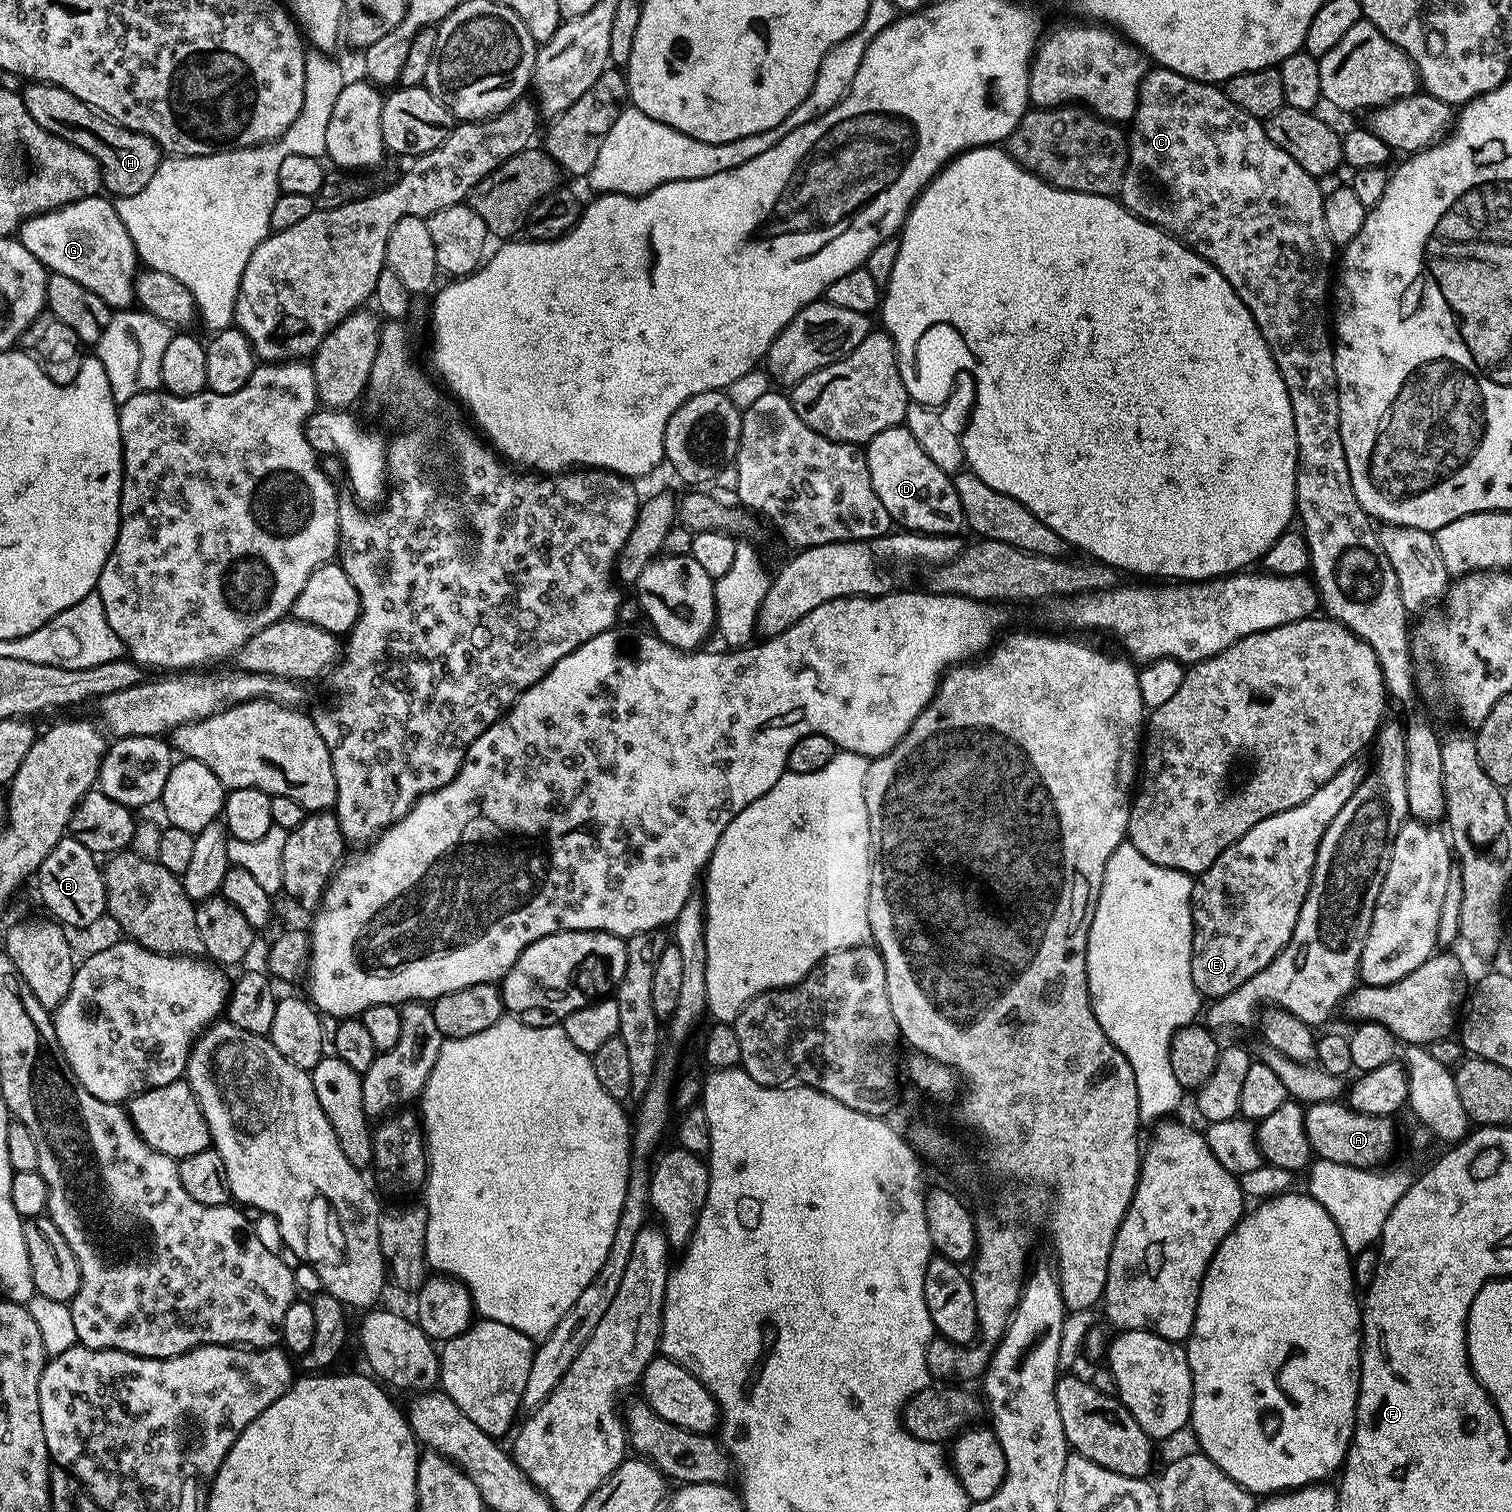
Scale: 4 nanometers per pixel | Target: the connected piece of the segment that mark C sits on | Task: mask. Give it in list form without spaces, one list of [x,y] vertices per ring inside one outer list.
[[[1159,66],[1153,67],[1144,75],[1144,81],[1140,83],[1140,98],[1136,107],[1136,115],[1130,121],[1130,135],[1128,139],[1128,164],[1121,179],[1118,199],[1129,212],[1132,212],[1140,220],[1161,228],[1170,236],[1175,236],[1181,244],[1197,252],[1206,262],[1210,262],[1234,286],[1238,298],[1248,308],[1255,322],[1257,330],[1262,334],[1270,354],[1282,378],[1286,382],[1286,394],[1290,394],[1290,406],[1294,410],[1294,434],[1298,438],[1298,466],[1296,467],[1296,516],[1299,527],[1302,529],[1303,538],[1308,544],[1310,565],[1310,576],[1316,585],[1319,603],[1325,608],[1331,619],[1338,621],[1342,626],[1350,629],[1355,636],[1378,658],[1378,666],[1384,679],[1384,689],[1388,691],[1391,703],[1401,704],[1408,708],[1416,700],[1417,679],[1414,677],[1414,665],[1412,663],[1412,642],[1410,639],[1410,614],[1402,602],[1402,594],[1398,590],[1398,574],[1394,574],[1394,566],[1390,566],[1390,558],[1380,545],[1380,538],[1377,529],[1374,527],[1372,517],[1367,516],[1358,506],[1358,498],[1354,498],[1354,486],[1350,482],[1350,466],[1346,466],[1346,450],[1342,446],[1342,434],[1340,433],[1340,395],[1338,394],[1338,382],[1336,381],[1336,354],[1334,351],[1334,340],[1330,335],[1330,304],[1328,308],[1328,283],[1334,280],[1334,256],[1332,251],[1334,245],[1330,234],[1326,230],[1326,218],[1324,217],[1325,194],[1319,189],[1317,177],[1311,176],[1286,150],[1274,146],[1266,134],[1263,123],[1255,120],[1246,110],[1234,106],[1230,98],[1226,98],[1223,87],[1206,84],[1203,80],[1191,80],[1182,74],[1172,72],[1168,68]]]

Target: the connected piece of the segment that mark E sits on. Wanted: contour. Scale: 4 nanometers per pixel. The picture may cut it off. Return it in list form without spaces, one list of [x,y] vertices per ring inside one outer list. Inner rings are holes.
[[[1360,762],[1342,766],[1326,786],[1314,790],[1306,802],[1294,806],[1290,810],[1282,810],[1270,818],[1262,818],[1258,826],[1246,830],[1238,842],[1234,842],[1205,871],[1195,877],[1192,885],[1192,961],[1190,970],[1194,978],[1194,986],[1201,997],[1215,998],[1225,996],[1242,982],[1250,982],[1254,974],[1266,970],[1270,962],[1290,942],[1294,934],[1294,926],[1298,922],[1298,914],[1302,910],[1302,902],[1310,890],[1314,862],[1318,854],[1318,846],[1322,842],[1322,834],[1334,822],[1338,810],[1350,802],[1350,794],[1358,790],[1366,768]]]

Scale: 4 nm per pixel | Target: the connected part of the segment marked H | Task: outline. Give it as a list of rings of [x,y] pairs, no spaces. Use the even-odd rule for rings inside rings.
[[[28,82],[23,85],[22,99],[30,118],[50,134],[86,150],[100,167],[100,182],[105,193],[113,197],[138,194],[154,178],[162,159],[162,150],[146,134],[138,134],[97,112],[89,104],[82,103],[74,94],[53,84]]]

